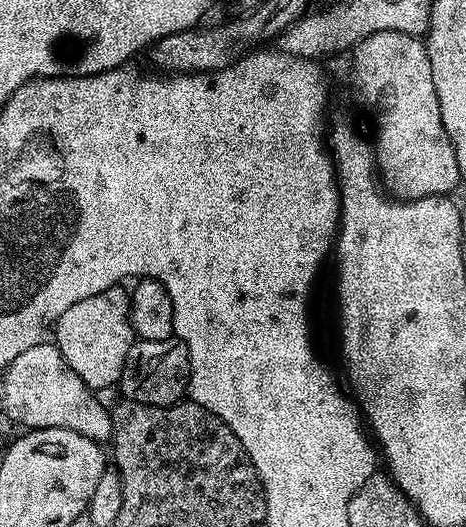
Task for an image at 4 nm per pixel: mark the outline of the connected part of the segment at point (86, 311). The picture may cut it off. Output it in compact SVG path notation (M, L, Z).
M121 285L113 286L99 295L67 307L53 328L53 343L64 361L94 391L102 391L120 382L127 353L137 340L130 323L131 295L124 289Z

